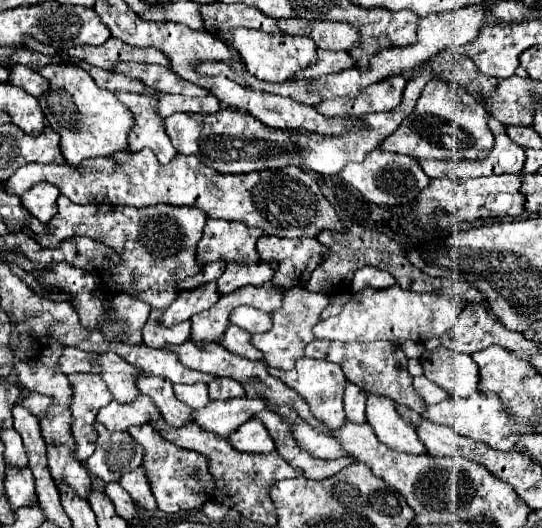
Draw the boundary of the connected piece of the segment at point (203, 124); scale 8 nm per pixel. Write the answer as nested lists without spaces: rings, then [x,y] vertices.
[[[428,65],[420,67],[420,75],[416,79],[410,79],[402,103],[386,113],[370,113],[360,117],[364,121],[362,129],[352,129],[338,137],[324,137],[308,131],[288,131],[288,129],[272,129],[260,123],[256,117],[252,117],[246,111],[240,109],[220,109],[214,115],[202,115],[202,113],[174,113],[166,119],[166,133],[170,135],[174,147],[178,153],[184,155],[196,155],[204,165],[214,167],[218,173],[250,173],[250,171],[262,171],[262,169],[280,169],[288,165],[308,167],[322,175],[336,175],[344,169],[350,161],[364,161],[364,157],[378,149],[380,143],[400,127],[402,119],[412,113],[416,99],[420,97],[420,91],[428,81],[432,81],[432,69]]]

